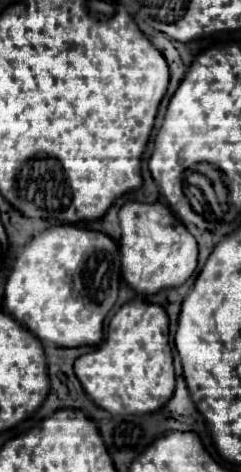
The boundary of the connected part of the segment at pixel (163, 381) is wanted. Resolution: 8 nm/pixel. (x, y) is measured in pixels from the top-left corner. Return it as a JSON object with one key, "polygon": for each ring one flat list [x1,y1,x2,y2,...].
{"polygon":[[131,301,110,319,106,343,74,363,76,377,92,401,112,415,152,413,164,407,175,390,176,375,168,343,168,315,158,304]]}

